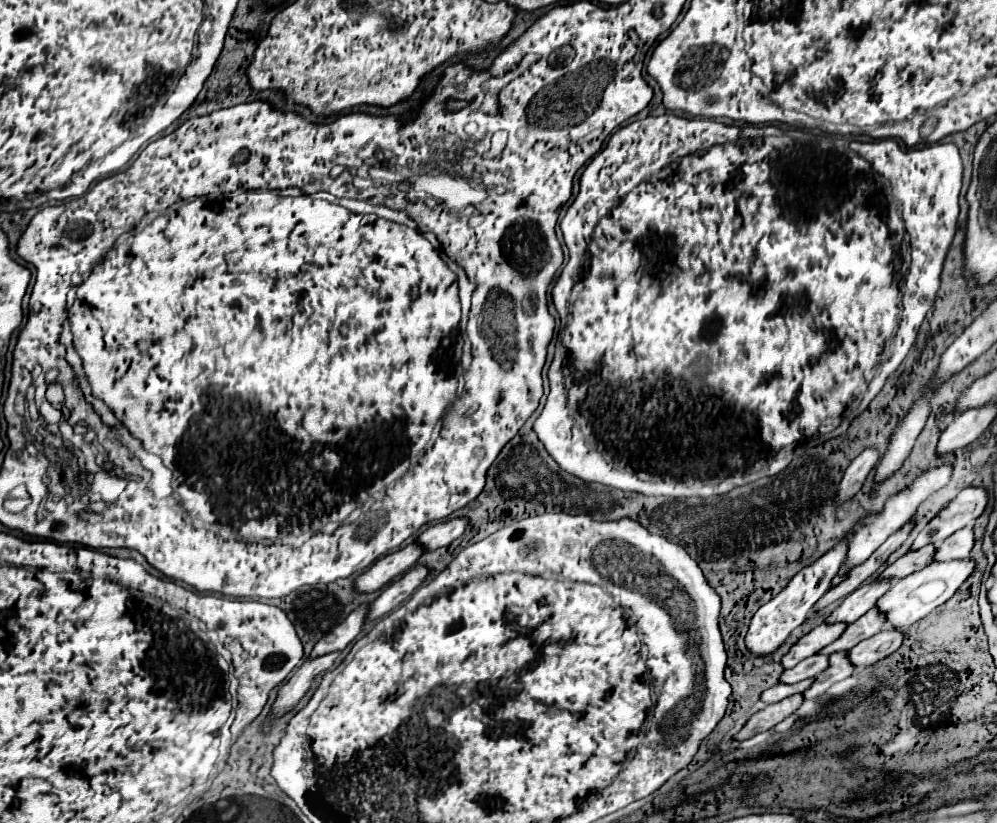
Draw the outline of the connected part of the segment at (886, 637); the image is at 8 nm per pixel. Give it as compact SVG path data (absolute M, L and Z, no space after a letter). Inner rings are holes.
M886 627L884 631L876 633L874 637L870 639L864 639L862 643L858 643L856 647L852 647L848 651L848 657L850 661L856 665L856 667L866 667L866 665L874 665L876 661L884 659L886 655L894 653L904 641L904 633L896 627Z

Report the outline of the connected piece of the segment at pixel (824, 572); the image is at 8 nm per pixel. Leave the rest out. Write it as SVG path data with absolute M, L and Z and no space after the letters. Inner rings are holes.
M850 535L840 541L832 551L828 551L826 555L822 555L822 559L814 561L810 567L804 567L798 575L794 575L790 579L790 583L784 587L784 591L780 595L776 595L772 601L768 601L766 605L762 605L756 615L752 617L752 623L748 627L748 633L746 633L746 647L748 651L754 655L754 657L766 657L766 655L772 655L784 641L786 637L806 621L812 605L828 591L830 587L830 581L832 577L838 573L840 569L840 563L846 555L846 545L848 545L848 539Z

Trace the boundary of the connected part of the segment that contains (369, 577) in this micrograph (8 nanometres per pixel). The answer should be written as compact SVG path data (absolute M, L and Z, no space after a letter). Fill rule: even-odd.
M414 541L394 553L384 555L382 559L378 559L366 573L362 573L356 579L356 591L360 593L372 593L378 591L380 587L384 587L386 583L390 583L392 579L404 575L410 567L414 567L414 563L420 559L420 555L426 549L422 549L422 543Z

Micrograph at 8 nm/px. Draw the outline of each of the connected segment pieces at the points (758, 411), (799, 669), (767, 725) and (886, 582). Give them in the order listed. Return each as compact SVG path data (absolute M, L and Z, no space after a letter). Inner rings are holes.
M666 113L660 117L646 117L642 121L634 121L626 127L620 127L618 131L612 133L606 147L600 153L596 153L596 157L588 163L586 171L580 177L580 193L560 223L570 259L568 259L566 267L562 269L562 273L552 289L552 301L554 301L556 311L560 313L560 319L564 323L560 341L566 347L566 355L558 355L556 363L552 363L548 369L550 393L548 393L548 399L546 399L546 405L540 413L540 417L534 421L534 431L536 431L538 439L544 443L546 451L554 457L554 461L564 471L570 471L572 475L576 475L584 481L596 481L596 483L610 485L610 487L616 487L622 491L636 491L636 493L644 493L644 495L666 495L666 497L682 497L682 499L684 497L712 497L712 495L728 493L730 489L734 489L738 485L746 485L750 481L756 481L762 477L772 477L772 475L780 473L794 457L804 453L804 449L846 433L850 422L854 421L880 393L886 379L898 369L898 365L902 363L902 359L906 357L910 347L914 345L918 329L920 329L926 313L934 305L934 299L936 299L936 293L940 287L940 271L944 267L944 259L946 259L950 243L954 239L954 231L956 231L956 223L958 223L960 187L962 187L962 159L960 159L958 147L954 143L934 143L934 145L924 145L918 149L902 151L895 139L848 141L848 139L834 139L830 135L802 131L802 129L792 131L792 137L790 137L786 131L778 131L774 127L754 127L754 125L736 127L736 125L724 125L720 121L710 121L710 119L684 119L684 117L676 117L674 113ZM896 251L902 251L902 253L908 251L910 258L912 255L912 261L911 259L898 261L901 263L901 266L895 270L896 275L898 275L898 285L894 281L894 265L892 265Z
M816 653L804 661L800 661L796 667L792 669L786 669L780 677L782 683L798 683L802 679L810 679L810 677L816 677L820 675L824 669L828 667L828 657L822 655L822 653Z
M798 693L798 695L790 695L790 697L782 699L782 701L778 701L778 703L774 703L774 705L768 705L766 709L758 711L756 715L752 715L752 717L748 719L748 723L744 725L744 729L742 729L734 739L744 741L744 739L754 737L758 731L768 731L768 729L772 729L774 725L778 725L780 721L784 721L788 715L792 715L794 711L798 711L798 707L802 705L802 701L804 701L802 695Z
M874 579L872 583L864 583L854 593L850 593L842 605L826 619L828 623L854 623L868 609L876 605L876 601L890 589L890 579Z

